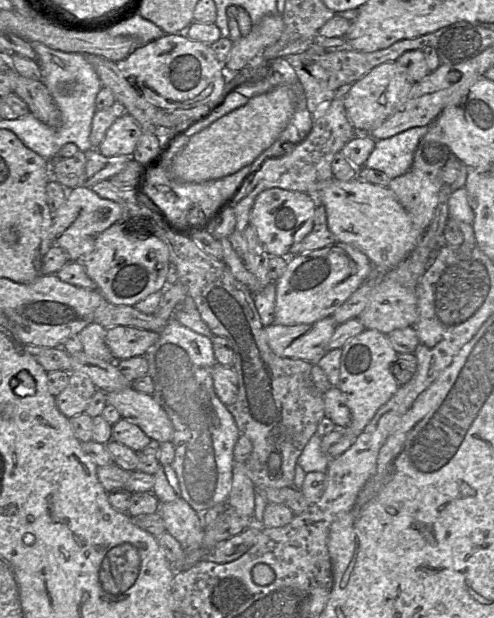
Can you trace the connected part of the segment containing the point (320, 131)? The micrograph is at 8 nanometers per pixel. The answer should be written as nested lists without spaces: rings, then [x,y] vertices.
[[[340,93],[333,98],[325,112],[320,112],[320,116],[313,120],[312,129],[302,142],[281,157],[265,160],[254,173],[247,195],[233,206],[236,217],[235,229],[244,232],[249,225],[250,213],[255,199],[264,190],[280,188],[315,196],[316,185],[327,183],[326,181],[333,178],[331,163],[335,154],[340,152],[354,136],[356,136],[356,129],[347,117],[343,97]]]

